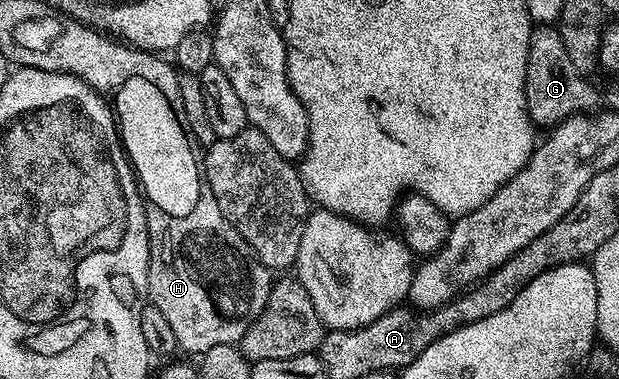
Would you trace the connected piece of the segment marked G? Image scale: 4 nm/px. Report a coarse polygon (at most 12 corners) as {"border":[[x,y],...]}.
{"border":[[536,24],[527,110],[539,127],[594,110],[601,95],[570,62],[558,28]]}

